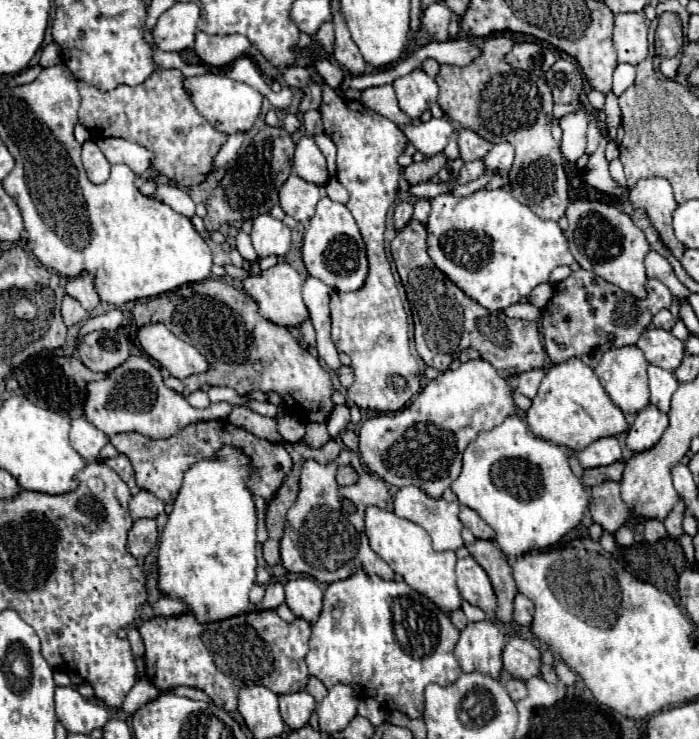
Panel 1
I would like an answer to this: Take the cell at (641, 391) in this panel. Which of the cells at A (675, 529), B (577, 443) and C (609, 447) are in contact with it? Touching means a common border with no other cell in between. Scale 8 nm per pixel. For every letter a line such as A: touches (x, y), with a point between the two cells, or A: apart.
A: apart
B: touches (608, 395)
C: apart

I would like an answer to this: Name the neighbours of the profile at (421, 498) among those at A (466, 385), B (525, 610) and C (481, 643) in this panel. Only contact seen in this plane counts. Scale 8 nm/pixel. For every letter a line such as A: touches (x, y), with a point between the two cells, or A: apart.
A: touches (421, 488)
B: apart
C: apart

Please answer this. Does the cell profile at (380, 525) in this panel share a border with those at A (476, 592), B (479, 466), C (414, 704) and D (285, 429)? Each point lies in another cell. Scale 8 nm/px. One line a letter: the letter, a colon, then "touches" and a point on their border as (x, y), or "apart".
A: touches (456, 580)
B: apart
C: touches (426, 597)
D: apart

